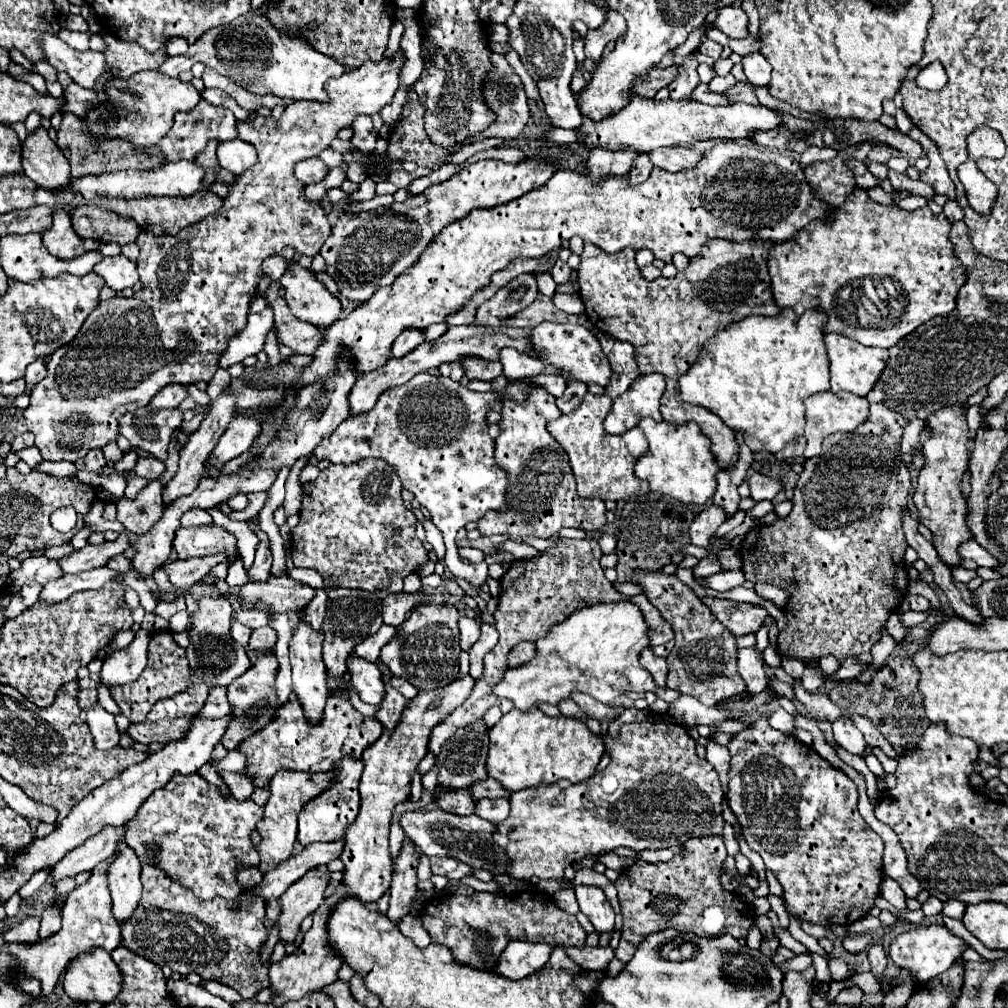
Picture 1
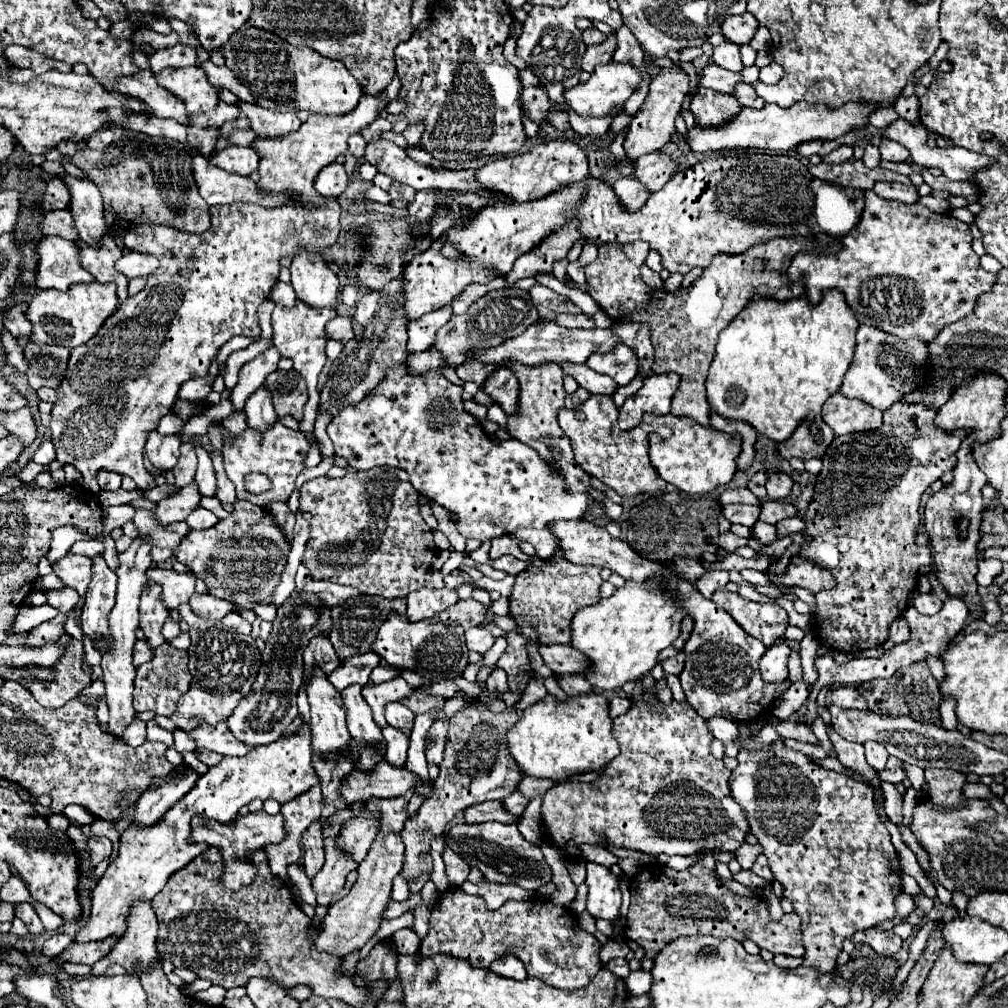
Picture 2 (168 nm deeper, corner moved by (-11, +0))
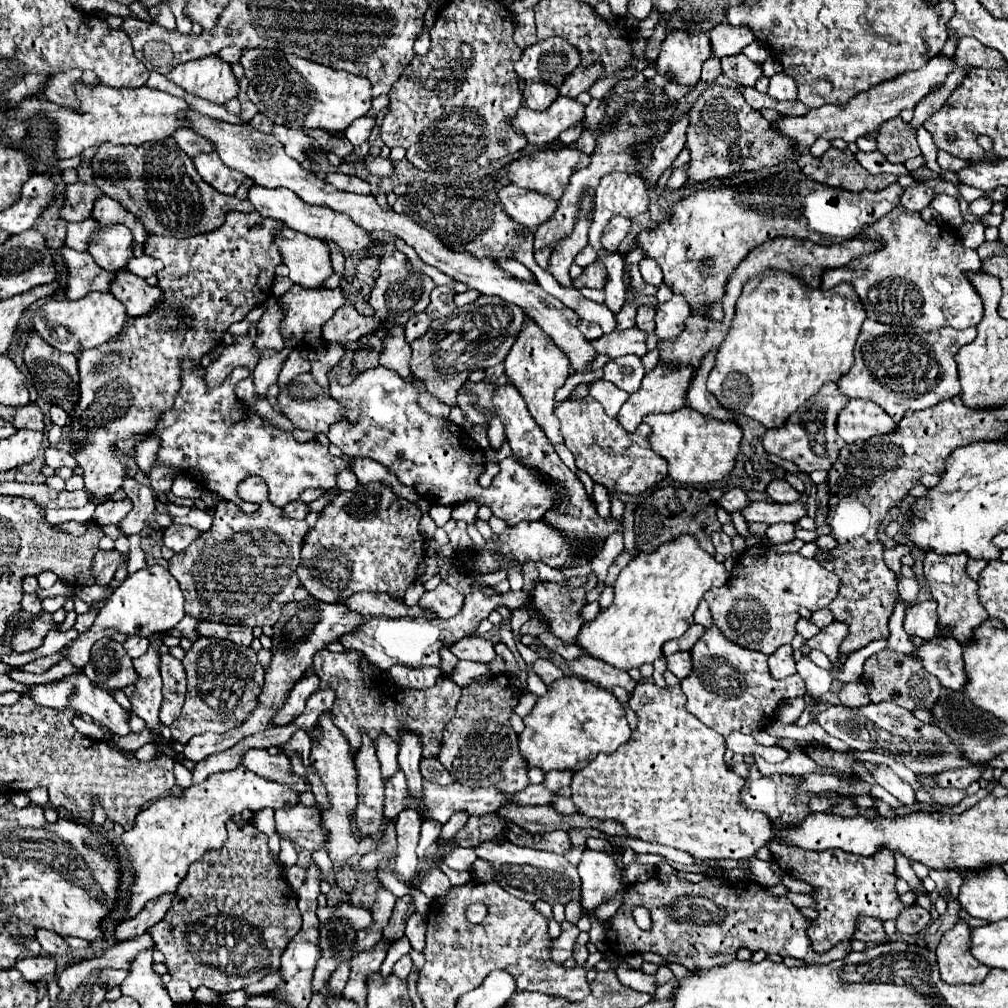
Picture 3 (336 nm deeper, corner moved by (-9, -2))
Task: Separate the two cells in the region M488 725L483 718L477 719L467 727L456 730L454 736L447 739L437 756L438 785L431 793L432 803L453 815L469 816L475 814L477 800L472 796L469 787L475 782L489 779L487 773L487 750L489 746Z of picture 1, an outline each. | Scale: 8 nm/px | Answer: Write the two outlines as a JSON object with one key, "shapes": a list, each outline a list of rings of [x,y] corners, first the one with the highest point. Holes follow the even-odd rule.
{"shapes":[[[[483,718],[477,719],[467,727],[456,730],[454,736],[447,739],[437,756],[438,785],[437,789],[431,793],[434,804],[439,795],[447,791],[469,790],[475,782],[482,782],[489,779],[487,773],[487,750],[489,746],[488,725]]],[[[470,790],[447,791],[437,797],[434,805],[453,815],[469,816],[475,814],[477,800]]]]}

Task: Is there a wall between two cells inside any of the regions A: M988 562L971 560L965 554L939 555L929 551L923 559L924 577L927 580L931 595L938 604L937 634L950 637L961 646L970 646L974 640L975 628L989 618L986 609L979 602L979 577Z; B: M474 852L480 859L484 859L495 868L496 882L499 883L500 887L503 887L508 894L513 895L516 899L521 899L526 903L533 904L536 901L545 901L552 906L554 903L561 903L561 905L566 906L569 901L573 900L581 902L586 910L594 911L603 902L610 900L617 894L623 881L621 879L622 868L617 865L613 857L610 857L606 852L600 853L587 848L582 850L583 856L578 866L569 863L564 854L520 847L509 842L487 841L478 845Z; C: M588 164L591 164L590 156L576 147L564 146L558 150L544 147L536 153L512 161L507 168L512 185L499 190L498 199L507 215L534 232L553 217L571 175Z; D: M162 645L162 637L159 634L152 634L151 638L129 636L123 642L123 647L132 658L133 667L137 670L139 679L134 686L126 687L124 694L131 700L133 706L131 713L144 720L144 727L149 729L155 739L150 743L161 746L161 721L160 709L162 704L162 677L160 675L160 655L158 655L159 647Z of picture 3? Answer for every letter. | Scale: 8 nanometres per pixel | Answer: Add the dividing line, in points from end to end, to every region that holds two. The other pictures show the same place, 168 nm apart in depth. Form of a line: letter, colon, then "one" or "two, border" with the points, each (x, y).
A: two, border (968, 559), (965, 565), (966, 574), (976, 582)
B: two, border (577, 866), (576, 869), (580, 878), (581, 901)
C: two, border (512, 184), (540, 191), (558, 201)
D: two, border (150, 638), (145, 652), (132, 660)

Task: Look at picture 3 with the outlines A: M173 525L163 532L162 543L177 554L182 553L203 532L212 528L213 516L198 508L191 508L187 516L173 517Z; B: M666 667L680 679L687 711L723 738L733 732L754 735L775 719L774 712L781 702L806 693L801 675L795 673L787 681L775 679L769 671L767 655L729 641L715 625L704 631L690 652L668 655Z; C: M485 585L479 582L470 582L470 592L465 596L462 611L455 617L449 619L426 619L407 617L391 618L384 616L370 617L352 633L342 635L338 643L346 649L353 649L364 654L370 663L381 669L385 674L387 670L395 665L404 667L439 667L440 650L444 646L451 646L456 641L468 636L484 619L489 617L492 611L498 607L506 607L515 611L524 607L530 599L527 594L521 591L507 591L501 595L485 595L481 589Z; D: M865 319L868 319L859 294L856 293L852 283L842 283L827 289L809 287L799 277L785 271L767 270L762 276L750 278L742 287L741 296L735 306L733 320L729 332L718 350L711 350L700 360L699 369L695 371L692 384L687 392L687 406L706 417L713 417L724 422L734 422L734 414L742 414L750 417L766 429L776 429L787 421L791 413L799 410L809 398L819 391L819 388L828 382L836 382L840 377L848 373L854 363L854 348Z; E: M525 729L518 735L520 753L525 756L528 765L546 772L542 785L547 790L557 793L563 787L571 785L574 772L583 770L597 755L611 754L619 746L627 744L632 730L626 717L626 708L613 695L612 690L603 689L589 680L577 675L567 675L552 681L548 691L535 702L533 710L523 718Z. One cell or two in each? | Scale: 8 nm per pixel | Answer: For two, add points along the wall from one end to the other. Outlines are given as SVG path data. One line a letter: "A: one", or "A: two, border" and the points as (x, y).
A: two, border (173, 524), (192, 526), (201, 534)
B: two, border (690, 652), (691, 672), (680, 680)
C: one
D: two, border (718, 350), (714, 366), (707, 375), (705, 385), (725, 408), (734, 413)
E: two, border (574, 771), (572, 769), (551, 769), (546, 772)

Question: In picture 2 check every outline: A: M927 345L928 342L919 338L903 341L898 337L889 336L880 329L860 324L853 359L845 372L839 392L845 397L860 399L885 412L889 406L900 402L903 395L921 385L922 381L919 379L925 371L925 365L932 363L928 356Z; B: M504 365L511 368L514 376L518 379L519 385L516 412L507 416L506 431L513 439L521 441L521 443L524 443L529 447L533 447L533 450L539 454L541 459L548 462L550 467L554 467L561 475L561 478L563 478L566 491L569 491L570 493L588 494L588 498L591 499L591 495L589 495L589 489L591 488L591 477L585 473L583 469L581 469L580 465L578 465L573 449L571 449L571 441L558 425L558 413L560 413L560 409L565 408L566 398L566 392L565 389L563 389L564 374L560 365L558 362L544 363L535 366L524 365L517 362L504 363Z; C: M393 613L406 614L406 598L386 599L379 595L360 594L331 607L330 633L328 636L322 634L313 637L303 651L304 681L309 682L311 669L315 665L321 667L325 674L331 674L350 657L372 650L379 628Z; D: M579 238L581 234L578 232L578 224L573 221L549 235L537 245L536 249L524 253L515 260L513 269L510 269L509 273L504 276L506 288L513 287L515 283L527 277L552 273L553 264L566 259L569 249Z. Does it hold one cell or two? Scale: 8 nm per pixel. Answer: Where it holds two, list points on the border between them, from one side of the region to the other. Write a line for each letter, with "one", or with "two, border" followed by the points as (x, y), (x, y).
A: one
B: one
C: two, border (328, 636), (329, 643), (340, 663)
D: one

